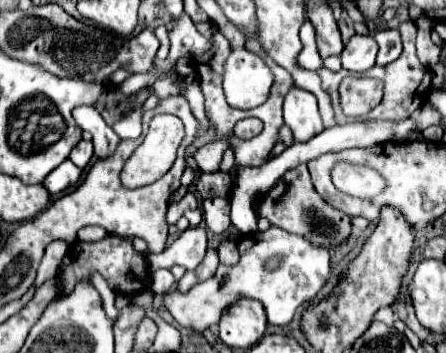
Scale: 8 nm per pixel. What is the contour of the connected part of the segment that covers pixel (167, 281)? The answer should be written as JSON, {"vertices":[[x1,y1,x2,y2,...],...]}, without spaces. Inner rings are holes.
{"vertices":[[160,269,150,275,150,291,154,293,166,293,174,285,174,277,168,269]]}

